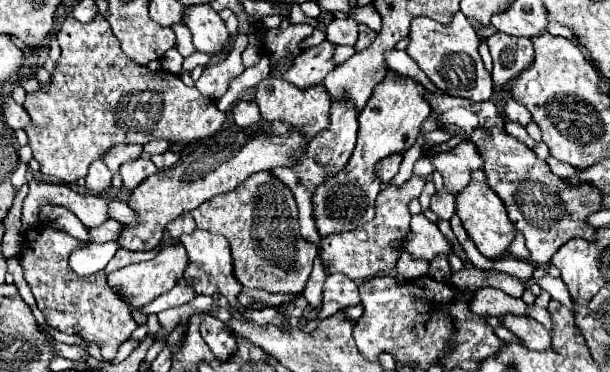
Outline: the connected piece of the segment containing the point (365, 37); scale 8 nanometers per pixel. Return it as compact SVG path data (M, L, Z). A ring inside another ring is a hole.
M358 24L358 32L360 32L360 38L358 38L358 42L356 42L356 50L360 52L360 50L368 48L368 46L374 42L376 32L370 30L366 24Z

